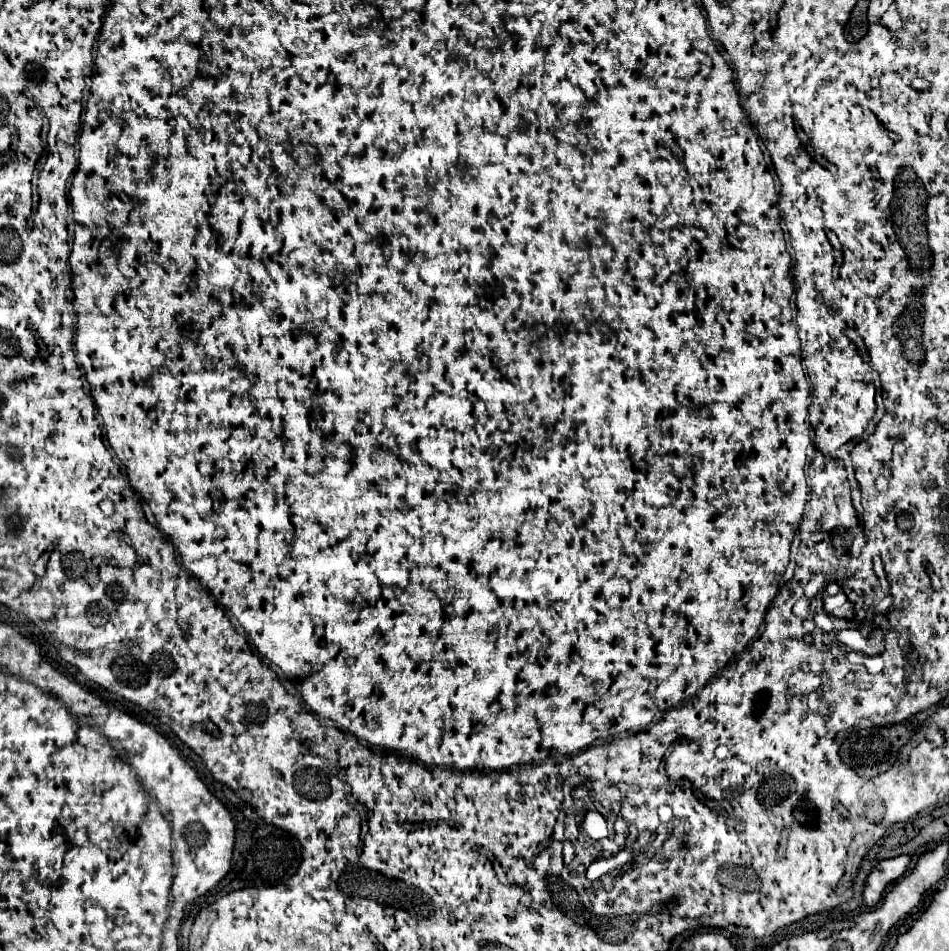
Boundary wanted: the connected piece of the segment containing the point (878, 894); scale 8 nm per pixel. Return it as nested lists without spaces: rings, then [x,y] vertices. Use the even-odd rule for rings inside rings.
[[[910,855],[878,861],[864,883],[864,891],[862,891],[864,905],[874,907],[882,899],[882,893],[886,891],[886,887],[904,875],[908,863],[910,863]]]

